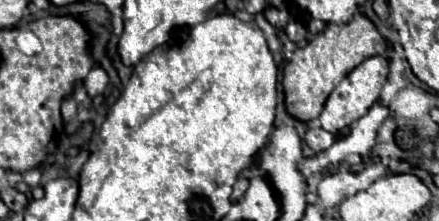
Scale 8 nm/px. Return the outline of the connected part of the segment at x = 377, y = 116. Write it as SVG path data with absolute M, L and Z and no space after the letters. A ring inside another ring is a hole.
M374 104L366 116L352 122L352 128L346 136L338 138L328 150L316 154L314 158L308 158L304 162L306 172L320 174L328 168L336 168L348 154L368 154L376 144L376 130L378 126L390 116L388 108L382 108L380 104Z

